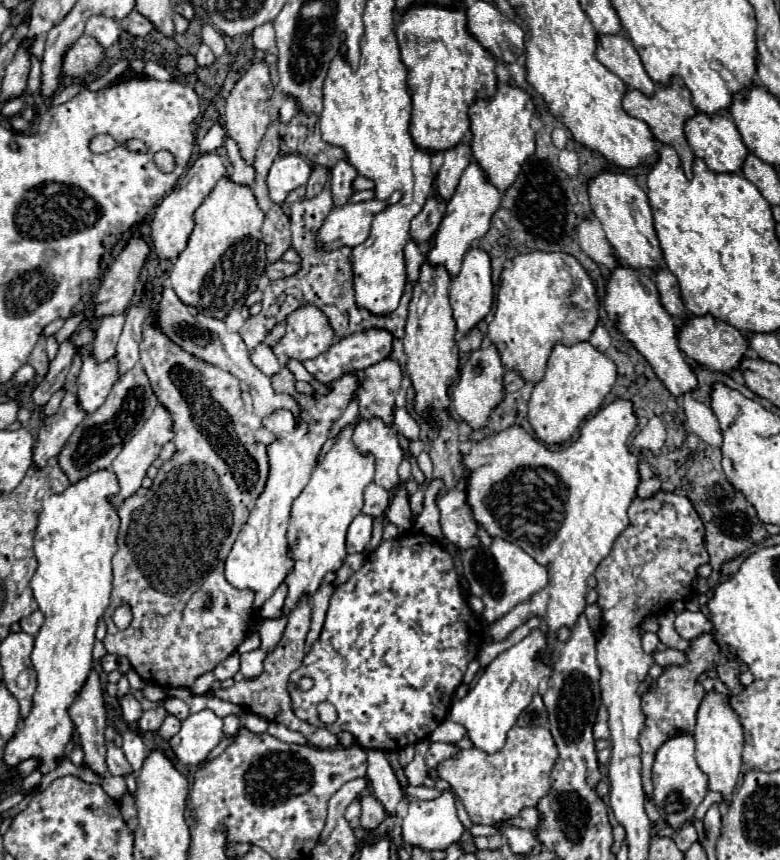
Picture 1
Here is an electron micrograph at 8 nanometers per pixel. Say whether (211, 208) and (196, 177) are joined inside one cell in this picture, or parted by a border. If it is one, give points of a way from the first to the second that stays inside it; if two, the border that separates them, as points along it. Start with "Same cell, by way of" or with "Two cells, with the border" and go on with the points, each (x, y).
Two cells, with the border (181, 254), (187, 247), (187, 242), (194, 226), (193, 212), (211, 193), (215, 184), (220, 179), (223, 179), (223, 176), (228, 175)

